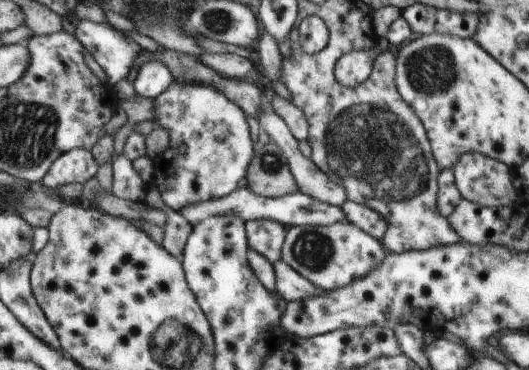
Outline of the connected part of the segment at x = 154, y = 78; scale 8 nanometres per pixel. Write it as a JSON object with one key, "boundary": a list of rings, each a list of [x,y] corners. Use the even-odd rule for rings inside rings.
{"boundary":[[[151,61],[141,67],[141,73],[136,77],[134,87],[139,94],[156,100],[173,87],[175,80],[175,74],[165,63]]]}

